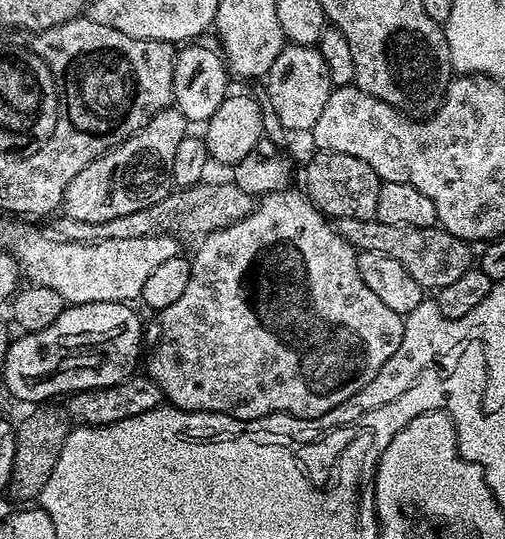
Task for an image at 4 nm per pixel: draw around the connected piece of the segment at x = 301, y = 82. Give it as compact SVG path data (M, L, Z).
M285 43L282 54L278 54L278 58L274 58L274 66L270 66L266 83L266 98L270 106L274 106L274 114L278 114L278 122L282 122L289 133L304 134L311 133L334 87L319 47L310 44Z

